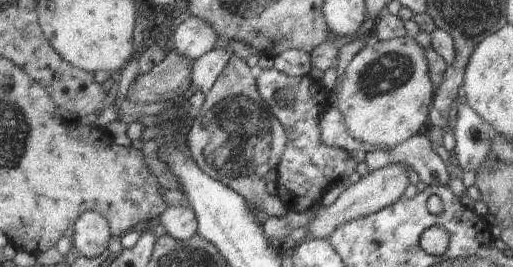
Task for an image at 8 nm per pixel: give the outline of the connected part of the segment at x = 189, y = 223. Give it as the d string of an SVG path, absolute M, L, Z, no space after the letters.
M167 207L155 223L161 223L167 230L167 235L175 240L189 240L198 232L198 220L191 207Z

